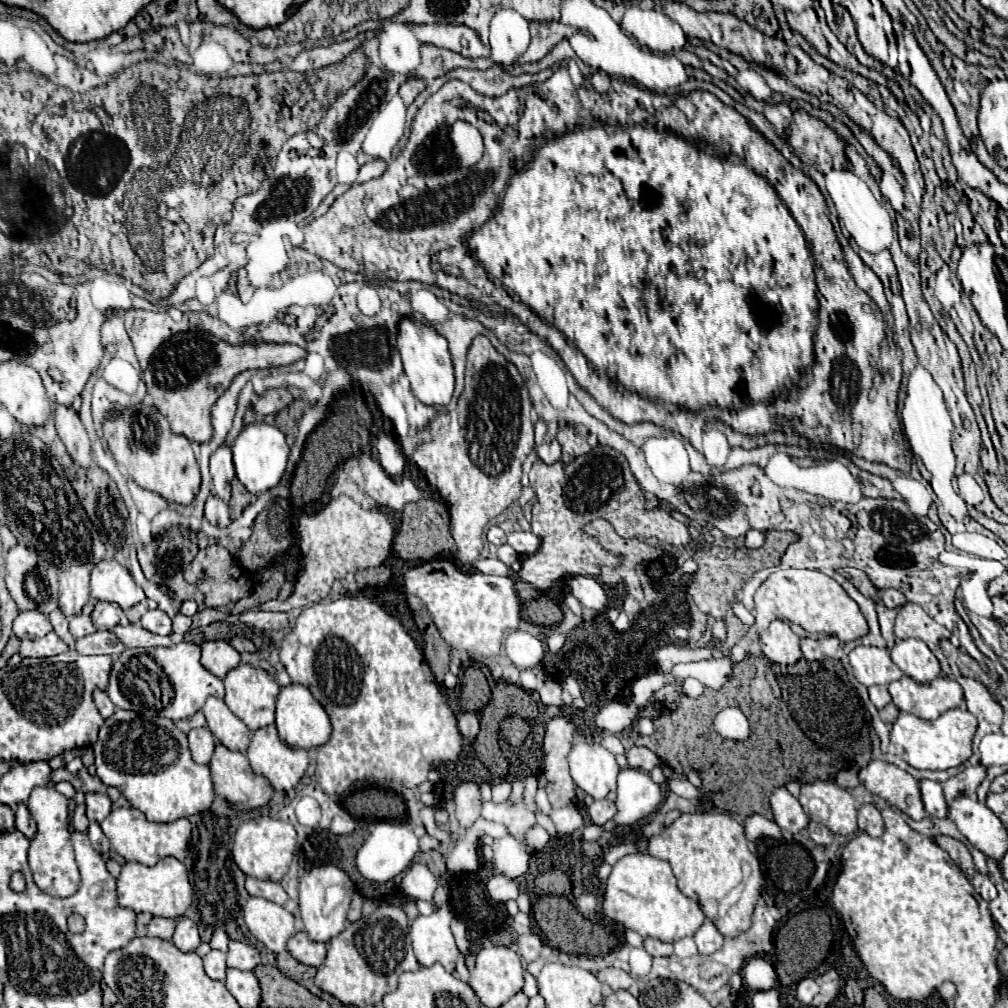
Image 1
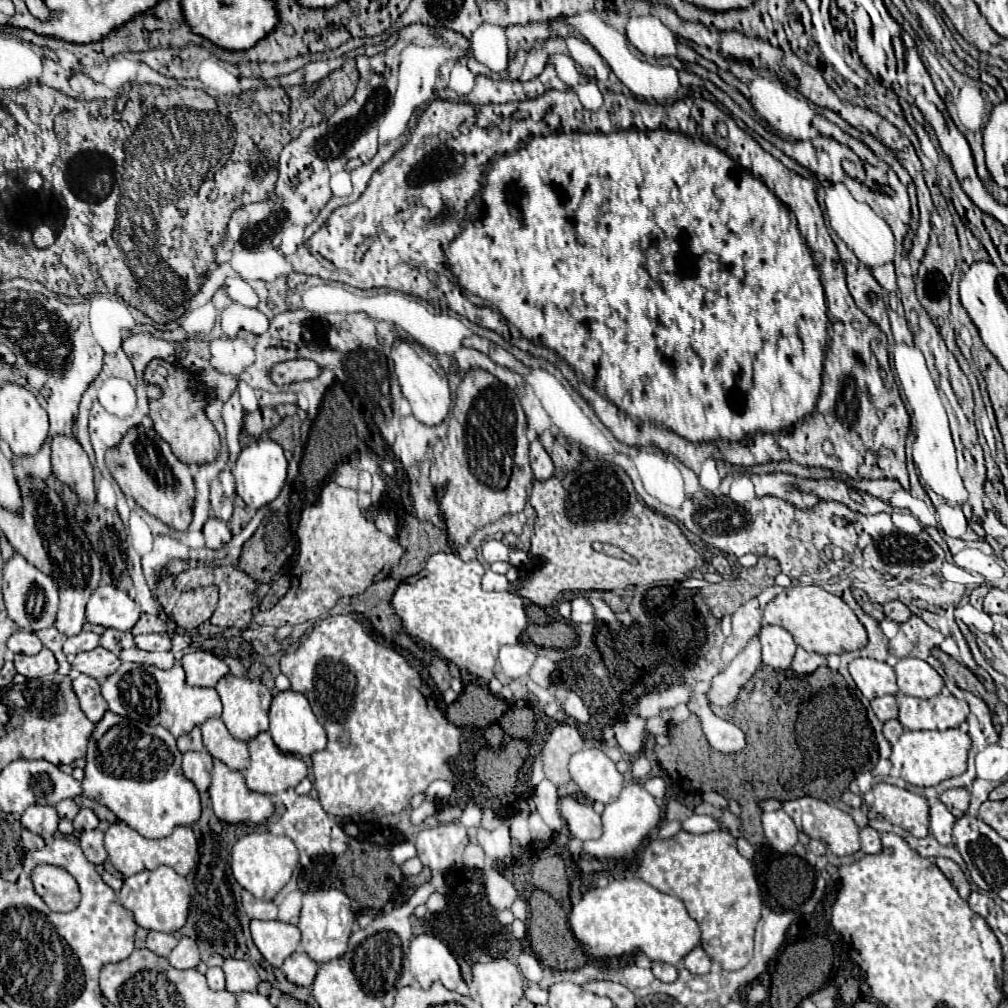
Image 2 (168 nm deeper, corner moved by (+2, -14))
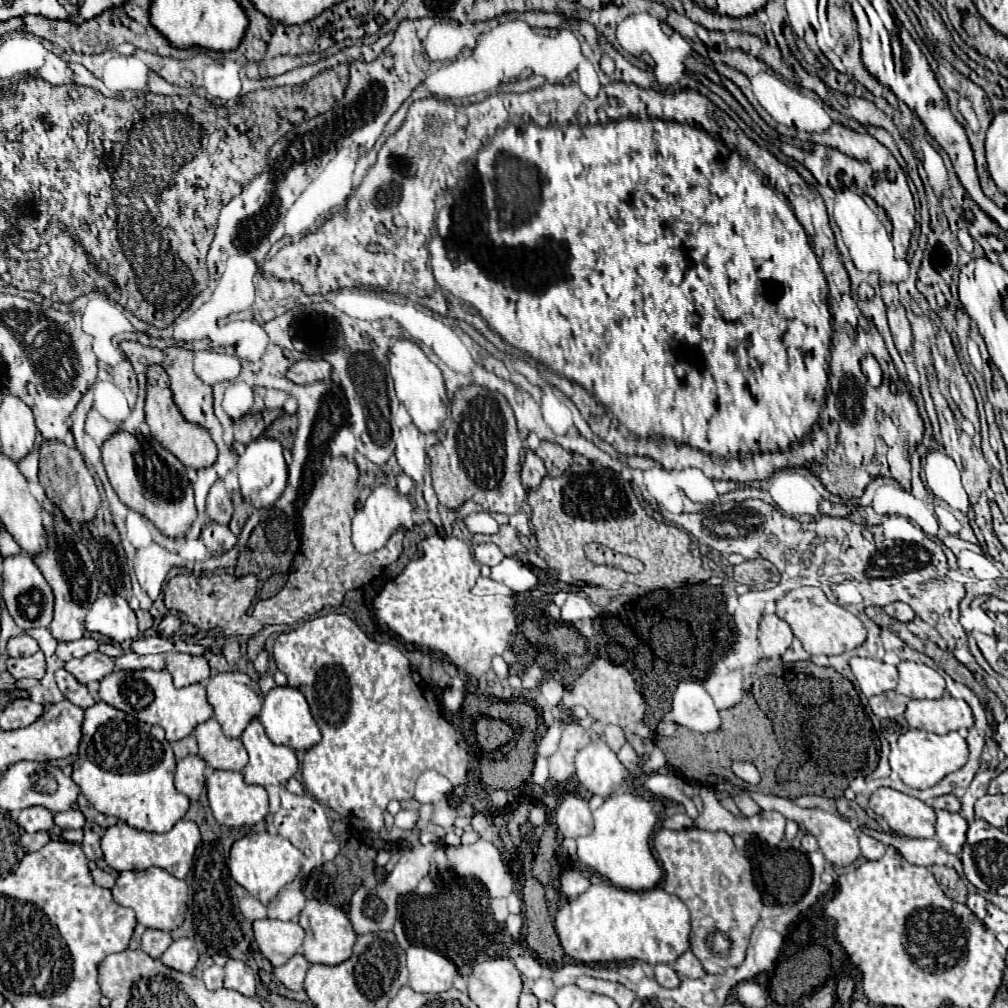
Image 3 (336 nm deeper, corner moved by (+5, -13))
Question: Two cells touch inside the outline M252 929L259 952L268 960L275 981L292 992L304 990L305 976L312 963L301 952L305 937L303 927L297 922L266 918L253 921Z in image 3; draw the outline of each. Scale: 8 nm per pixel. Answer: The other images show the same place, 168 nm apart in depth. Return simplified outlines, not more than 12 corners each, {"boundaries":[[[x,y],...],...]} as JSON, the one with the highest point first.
{"boundaries":[[[292,921],[252,922],[259,952],[277,968],[301,951],[305,930]],[[302,952],[272,969],[277,983],[304,990],[309,963]]]}

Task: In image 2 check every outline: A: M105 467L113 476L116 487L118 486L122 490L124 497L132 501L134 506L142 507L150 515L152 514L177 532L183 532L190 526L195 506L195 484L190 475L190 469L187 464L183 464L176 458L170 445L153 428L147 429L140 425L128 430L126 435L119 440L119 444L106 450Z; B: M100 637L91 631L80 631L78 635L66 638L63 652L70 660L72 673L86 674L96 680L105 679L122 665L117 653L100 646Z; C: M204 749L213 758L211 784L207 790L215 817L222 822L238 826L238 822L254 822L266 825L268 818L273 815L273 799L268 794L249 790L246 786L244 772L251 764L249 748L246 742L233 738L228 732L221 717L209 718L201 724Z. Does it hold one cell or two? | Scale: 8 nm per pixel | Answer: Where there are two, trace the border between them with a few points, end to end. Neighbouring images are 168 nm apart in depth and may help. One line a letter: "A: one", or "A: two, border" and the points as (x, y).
A: one
B: two, border (99, 645), (77, 653), (70, 660)
C: two, border (213, 759), (223, 761), (231, 769), (243, 772)

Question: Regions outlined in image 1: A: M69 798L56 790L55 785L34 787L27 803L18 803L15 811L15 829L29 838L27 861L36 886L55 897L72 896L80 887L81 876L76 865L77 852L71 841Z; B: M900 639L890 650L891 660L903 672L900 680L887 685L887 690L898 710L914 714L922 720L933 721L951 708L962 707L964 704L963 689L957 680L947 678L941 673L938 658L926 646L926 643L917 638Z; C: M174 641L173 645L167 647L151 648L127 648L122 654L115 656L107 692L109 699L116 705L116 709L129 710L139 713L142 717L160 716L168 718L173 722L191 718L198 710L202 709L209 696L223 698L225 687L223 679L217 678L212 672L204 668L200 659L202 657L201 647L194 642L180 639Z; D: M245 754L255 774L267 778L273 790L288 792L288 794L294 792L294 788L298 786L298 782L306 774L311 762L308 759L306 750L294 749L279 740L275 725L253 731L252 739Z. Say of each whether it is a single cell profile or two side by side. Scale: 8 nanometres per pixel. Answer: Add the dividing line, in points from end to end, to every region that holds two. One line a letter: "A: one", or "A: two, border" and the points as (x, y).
A: two, border (27, 803), (27, 809), (36, 825), (35, 833), (30, 839)
B: two, border (941, 674), (929, 682), (921, 682), (907, 674), (903, 675)
C: one
D: one

